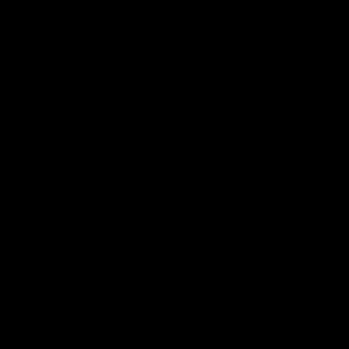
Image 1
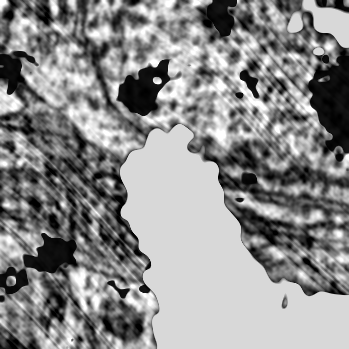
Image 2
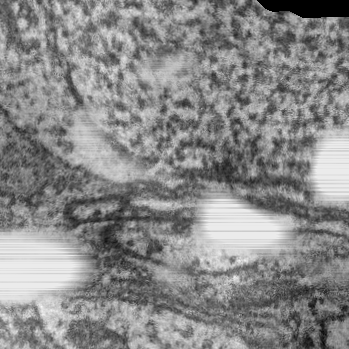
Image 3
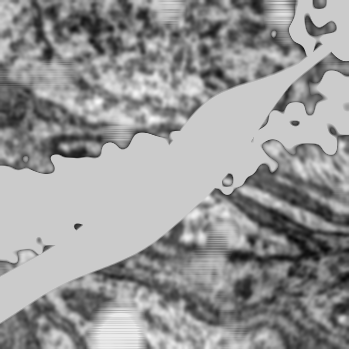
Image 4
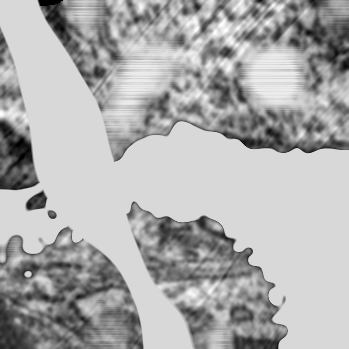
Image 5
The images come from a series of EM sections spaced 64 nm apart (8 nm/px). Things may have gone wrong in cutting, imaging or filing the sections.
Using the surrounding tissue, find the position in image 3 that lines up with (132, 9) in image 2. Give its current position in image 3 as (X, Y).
(97, 28)

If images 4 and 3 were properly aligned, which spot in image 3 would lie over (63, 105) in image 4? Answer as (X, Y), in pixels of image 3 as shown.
(96, 170)

